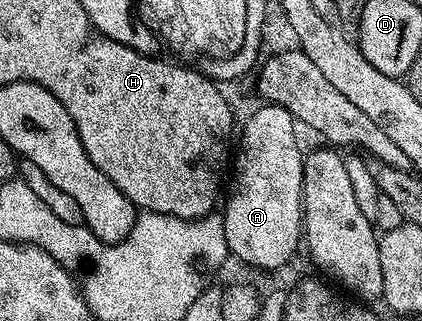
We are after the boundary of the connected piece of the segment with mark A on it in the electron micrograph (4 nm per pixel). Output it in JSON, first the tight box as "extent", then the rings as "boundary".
{"extent":[223,103,304,269],"boundary":[[[268,103],[259,106],[261,108],[255,110],[245,123],[239,151],[235,153],[235,183],[233,191],[229,197],[229,202],[225,205],[225,213],[223,212],[223,220],[225,222],[226,231],[226,245],[229,248],[229,253],[233,257],[237,256],[239,260],[246,261],[249,265],[254,265],[257,269],[281,269],[293,257],[293,252],[297,249],[303,241],[303,210],[302,210],[302,163],[304,161],[304,154],[297,147],[295,141],[295,133],[293,133],[293,125],[295,120],[286,108],[279,107],[278,105],[271,105]]]}

